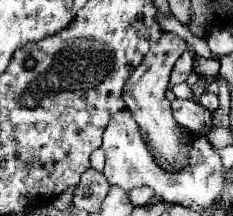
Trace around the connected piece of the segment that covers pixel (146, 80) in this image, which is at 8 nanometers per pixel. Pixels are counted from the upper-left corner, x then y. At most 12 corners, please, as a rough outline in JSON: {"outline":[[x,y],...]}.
{"outline":[[174,33],[150,45],[124,85],[142,137],[172,169],[192,147],[166,99],[186,41]]}

